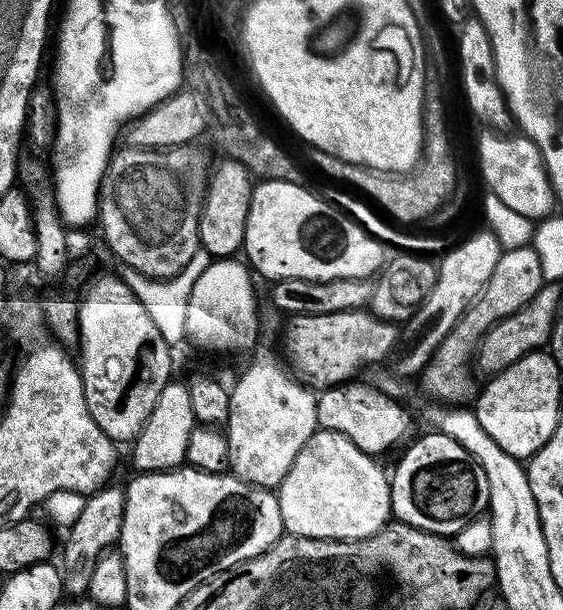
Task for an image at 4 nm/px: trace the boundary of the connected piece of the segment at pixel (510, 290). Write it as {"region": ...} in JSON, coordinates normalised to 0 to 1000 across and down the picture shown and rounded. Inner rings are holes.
{"region":[[[945,400],[895,410],[886,431],[879,431],[879,444],[872,444],[872,457],[865,457],[858,477],[833,498],[833,508],[808,530],[808,536],[801,536],[801,543],[755,600],[751,620],[755,618],[757,641],[773,656],[792,657],[792,666],[798,667],[819,667],[838,659],[844,636],[840,638],[842,607],[837,600],[847,584],[847,567],[854,564],[854,557],[874,533],[927,507],[966,466],[970,457],[964,451],[964,438]]]}

